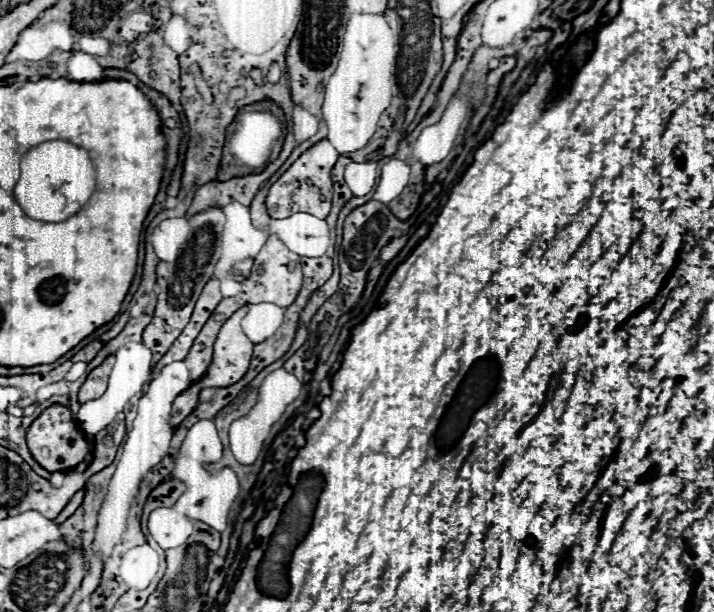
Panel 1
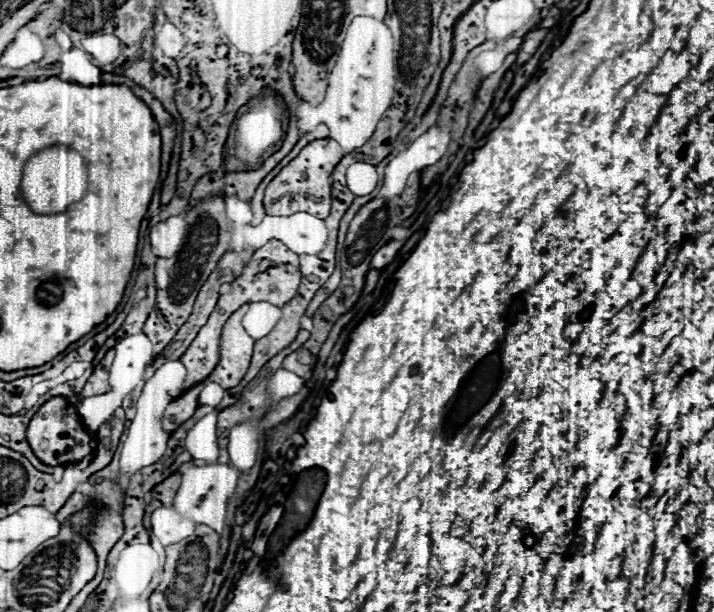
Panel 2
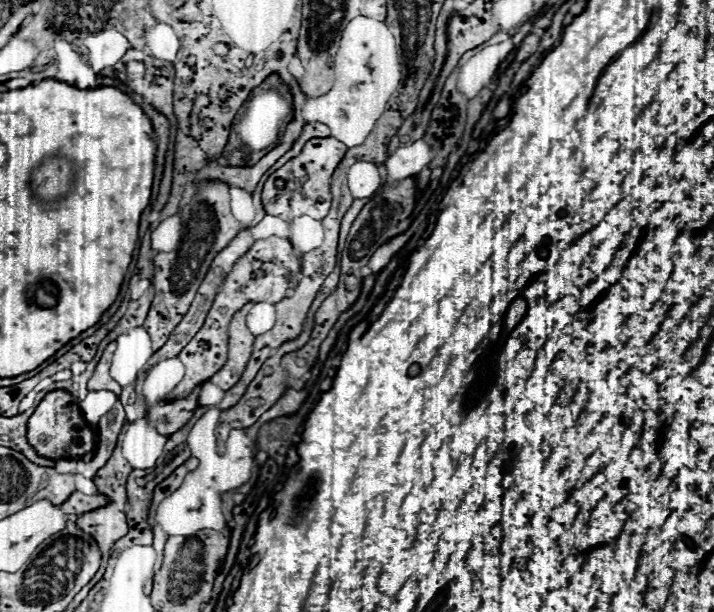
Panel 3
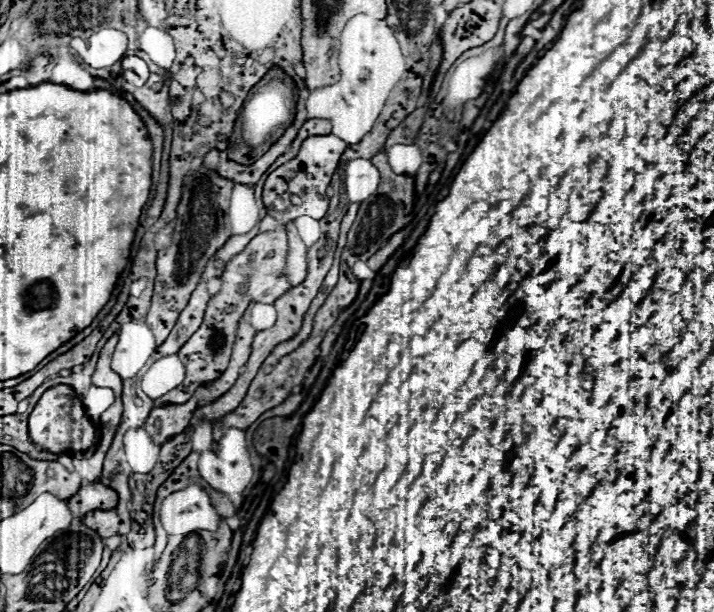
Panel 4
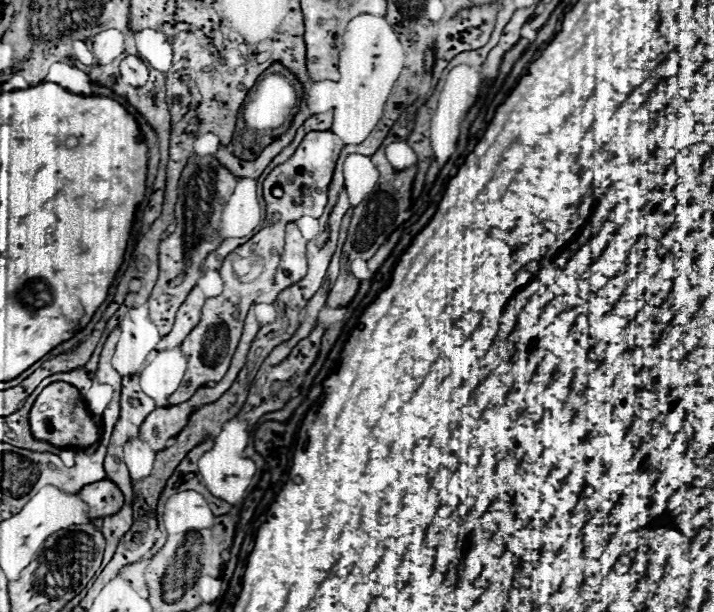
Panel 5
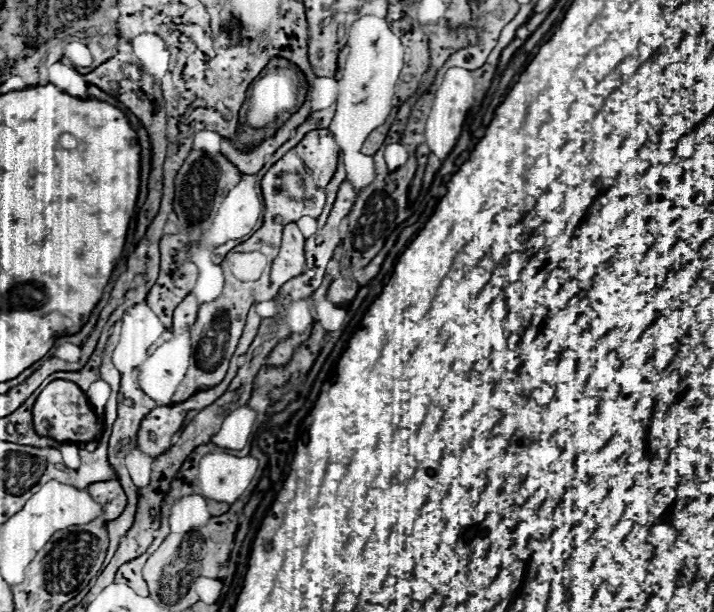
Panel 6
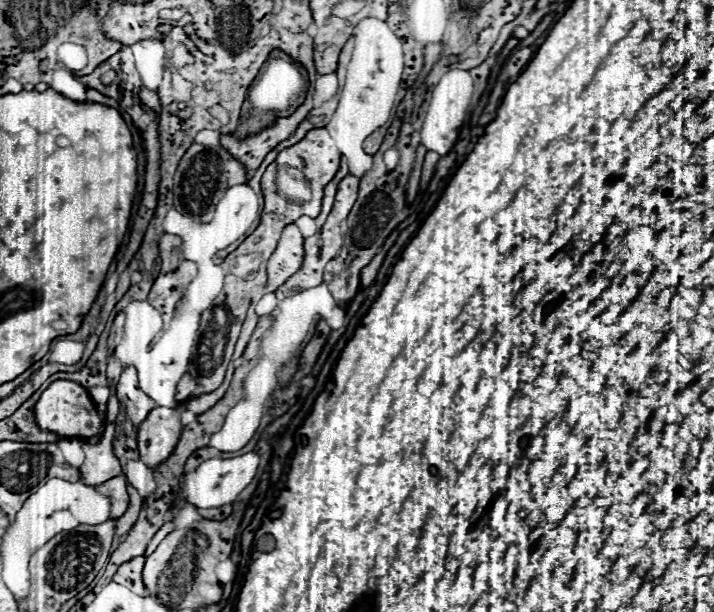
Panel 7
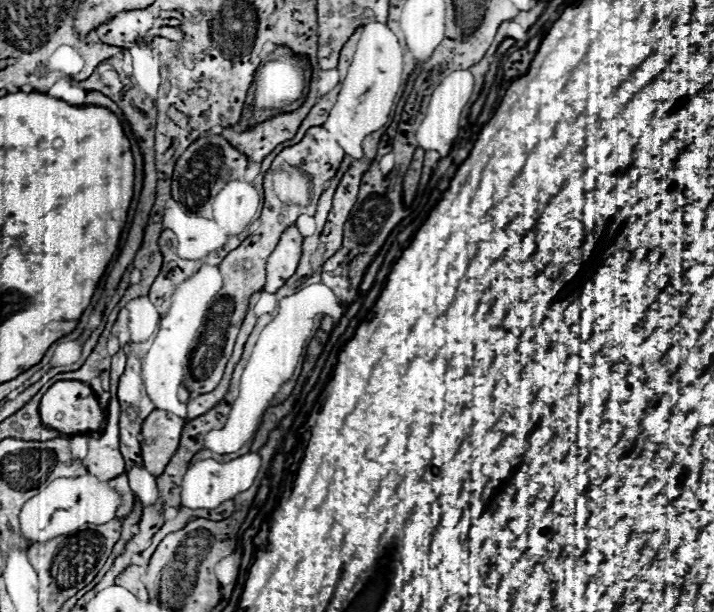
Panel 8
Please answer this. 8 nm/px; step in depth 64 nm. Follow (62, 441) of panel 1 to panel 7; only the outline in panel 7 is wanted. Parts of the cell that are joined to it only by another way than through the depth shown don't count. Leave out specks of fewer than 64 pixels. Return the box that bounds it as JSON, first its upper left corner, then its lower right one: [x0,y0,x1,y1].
[36,380,102,438]

